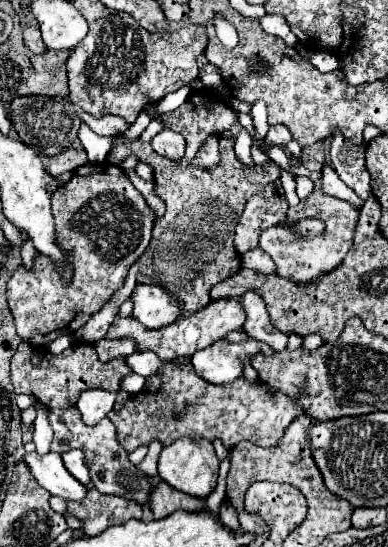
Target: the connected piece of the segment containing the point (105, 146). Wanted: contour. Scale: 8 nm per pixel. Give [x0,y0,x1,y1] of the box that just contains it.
[78,124,117,162]

